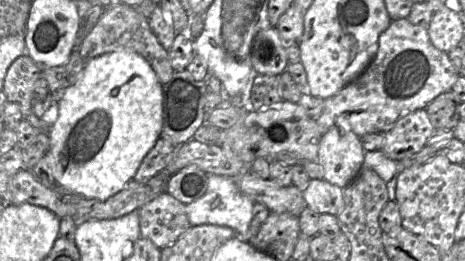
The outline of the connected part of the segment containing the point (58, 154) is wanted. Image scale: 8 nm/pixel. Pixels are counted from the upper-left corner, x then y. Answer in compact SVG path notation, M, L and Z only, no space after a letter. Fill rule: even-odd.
M122 49L85 63L76 82L58 103L57 120L49 132L51 168L57 186L89 199L105 201L133 180L144 157L160 137L163 126L162 85L149 62L140 54Z

